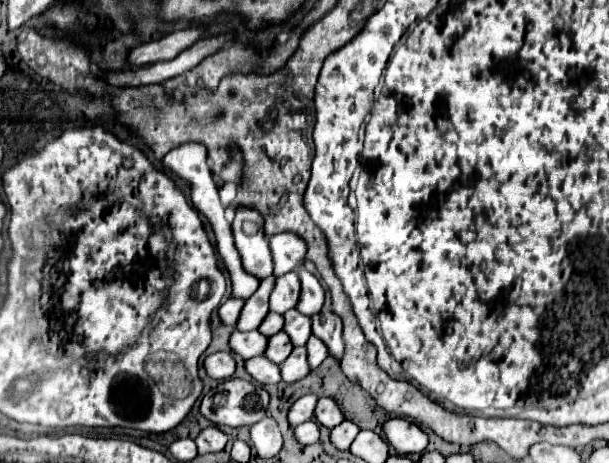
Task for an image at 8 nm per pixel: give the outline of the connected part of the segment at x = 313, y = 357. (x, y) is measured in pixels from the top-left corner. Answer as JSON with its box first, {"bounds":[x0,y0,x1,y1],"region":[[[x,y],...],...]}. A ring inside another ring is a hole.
{"bounds":[306,336,328,368],"region":[[[310,336],[306,348],[308,348],[310,368],[318,368],[318,366],[322,364],[322,360],[328,356],[328,348],[326,348],[326,344],[324,344],[320,338],[316,338],[316,336]]]}

